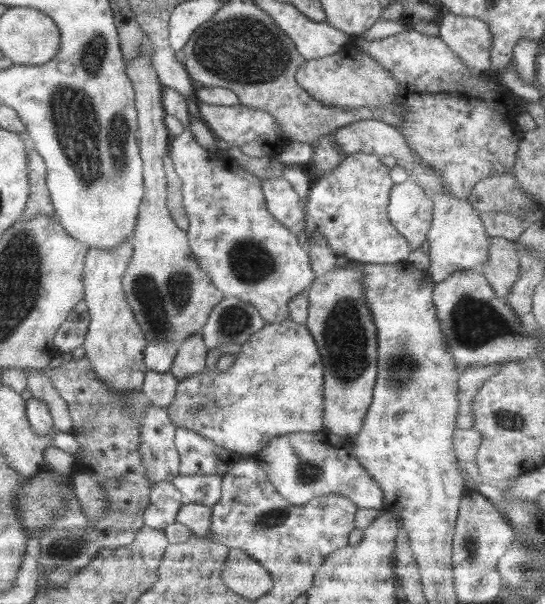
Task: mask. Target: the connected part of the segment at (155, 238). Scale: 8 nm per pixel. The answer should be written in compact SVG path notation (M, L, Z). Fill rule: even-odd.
M154 46L140 48L140 55L126 63L126 74L135 90L139 153L143 160L144 196L139 206L133 232L133 255L123 276L123 289L136 322L149 343L180 344L187 336L202 334L210 311L223 301L223 294L202 270L188 246L186 232L180 230L167 207L167 190L163 158L168 154L170 134L165 125L162 105L163 86L152 70Z

